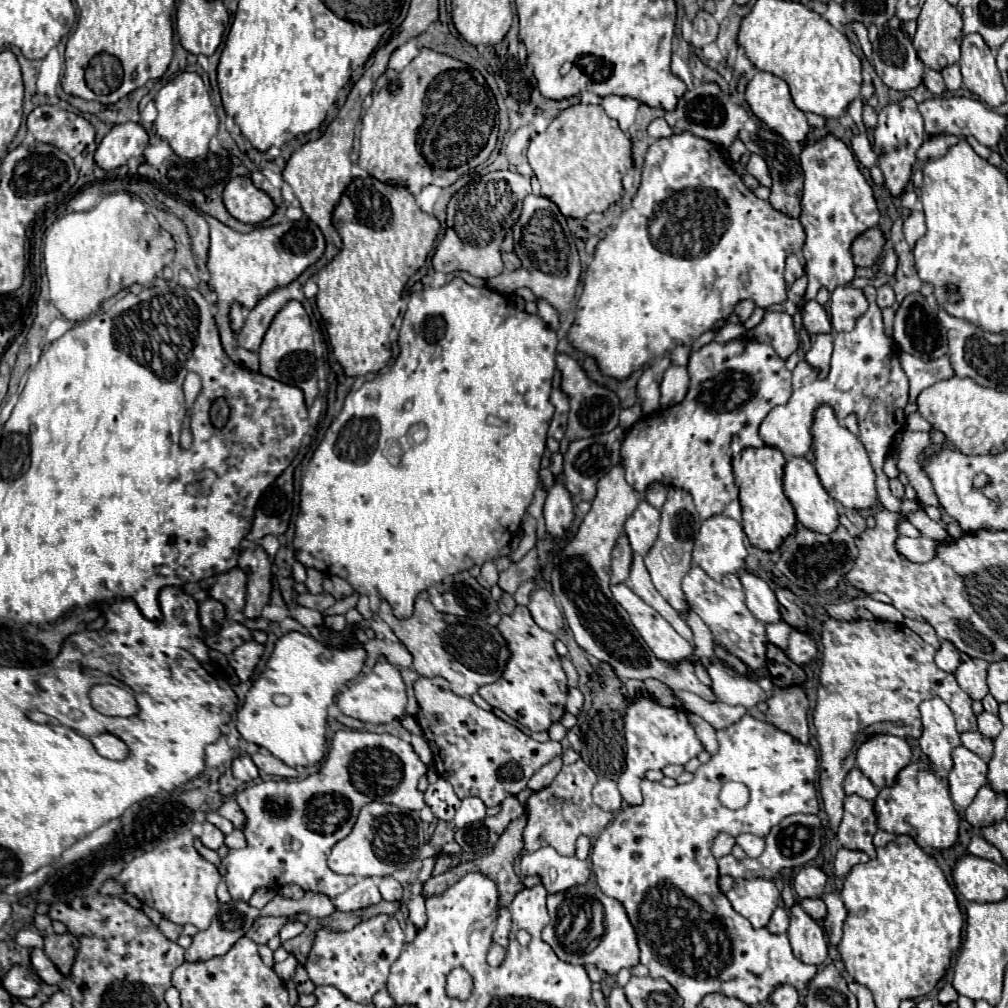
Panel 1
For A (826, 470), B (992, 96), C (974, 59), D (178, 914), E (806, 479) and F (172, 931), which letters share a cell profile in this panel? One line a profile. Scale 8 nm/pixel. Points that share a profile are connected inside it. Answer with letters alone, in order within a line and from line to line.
A
B C
D
E
F

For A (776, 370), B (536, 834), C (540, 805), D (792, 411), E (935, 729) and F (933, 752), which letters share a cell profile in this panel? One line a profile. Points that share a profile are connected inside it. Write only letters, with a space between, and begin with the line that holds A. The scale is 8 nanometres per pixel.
A
B C
D
E F

